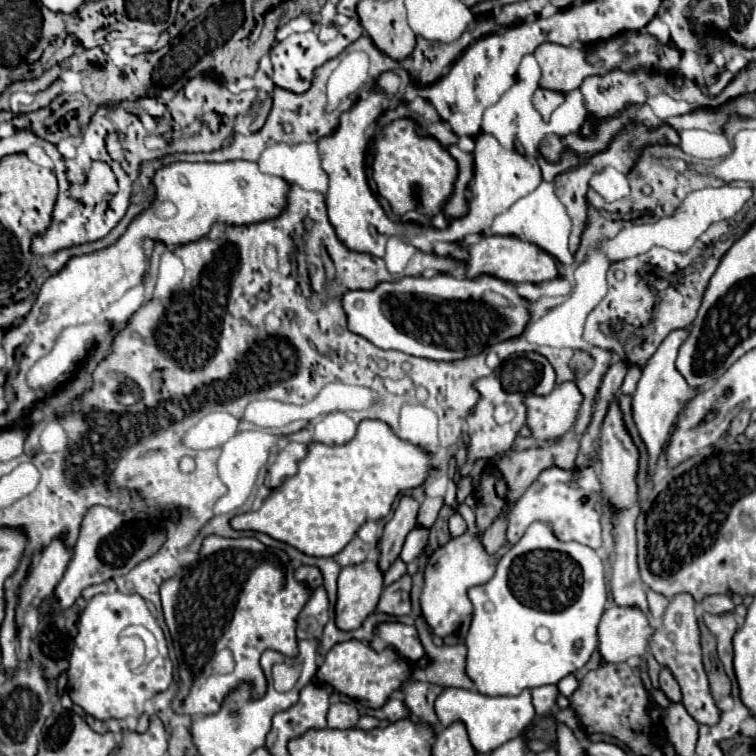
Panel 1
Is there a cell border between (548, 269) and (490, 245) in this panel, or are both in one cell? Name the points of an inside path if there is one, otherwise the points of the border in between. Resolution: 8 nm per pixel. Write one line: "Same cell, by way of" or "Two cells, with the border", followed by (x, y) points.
Same cell, by way of (518, 260)

